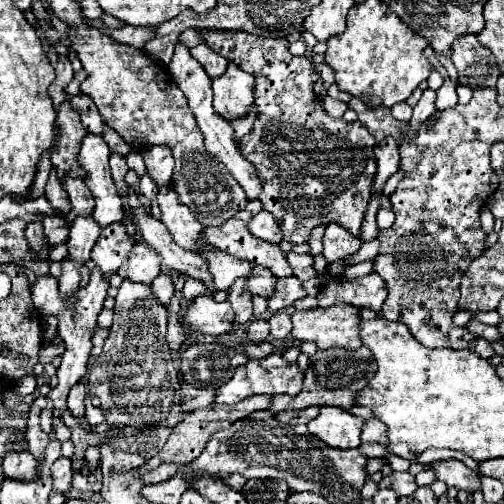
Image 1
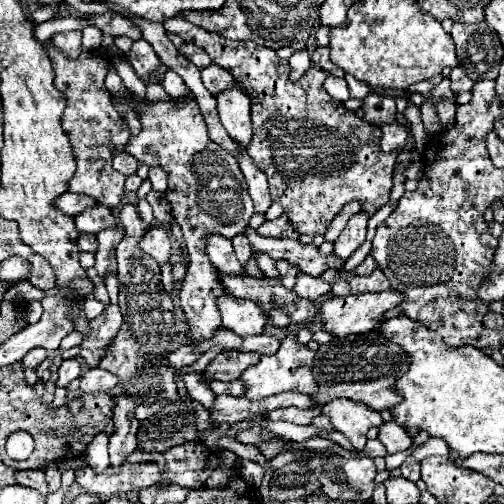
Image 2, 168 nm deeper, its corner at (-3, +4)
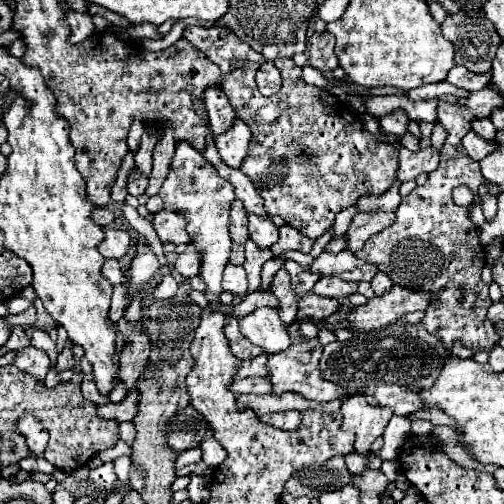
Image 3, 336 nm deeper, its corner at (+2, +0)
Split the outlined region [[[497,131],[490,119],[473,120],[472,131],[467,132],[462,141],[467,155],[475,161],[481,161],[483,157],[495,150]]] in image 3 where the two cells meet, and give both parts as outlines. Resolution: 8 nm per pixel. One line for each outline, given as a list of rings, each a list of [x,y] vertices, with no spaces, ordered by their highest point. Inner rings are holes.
[[[482,118],[473,120],[472,131],[475,131],[477,135],[481,136],[481,138],[484,138],[486,141],[496,141],[498,130],[494,128],[490,119]]]
[[[475,131],[467,132],[466,136],[463,138],[462,144],[467,155],[475,161],[481,161],[483,157],[495,150],[496,147],[496,141],[486,141],[484,138],[477,135]]]

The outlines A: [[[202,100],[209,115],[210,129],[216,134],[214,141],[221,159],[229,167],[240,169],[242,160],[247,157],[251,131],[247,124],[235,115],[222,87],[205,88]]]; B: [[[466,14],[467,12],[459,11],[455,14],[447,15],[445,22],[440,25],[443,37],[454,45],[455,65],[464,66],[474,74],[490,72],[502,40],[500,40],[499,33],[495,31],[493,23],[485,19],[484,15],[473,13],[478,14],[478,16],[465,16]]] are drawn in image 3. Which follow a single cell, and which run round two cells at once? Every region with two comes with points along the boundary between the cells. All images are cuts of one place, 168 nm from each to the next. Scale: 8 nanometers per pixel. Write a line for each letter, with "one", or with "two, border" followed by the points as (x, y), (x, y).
A: two, border (234, 114), (230, 125), (216, 135)
B: one

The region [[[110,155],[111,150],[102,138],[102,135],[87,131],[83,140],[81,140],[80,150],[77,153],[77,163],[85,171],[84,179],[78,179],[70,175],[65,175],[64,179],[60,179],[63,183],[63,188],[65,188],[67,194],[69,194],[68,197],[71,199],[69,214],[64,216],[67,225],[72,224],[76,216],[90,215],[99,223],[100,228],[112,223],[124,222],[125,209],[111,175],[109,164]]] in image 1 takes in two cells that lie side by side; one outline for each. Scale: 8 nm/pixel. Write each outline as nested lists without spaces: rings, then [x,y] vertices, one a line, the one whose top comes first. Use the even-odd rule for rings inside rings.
[[[88,132],[81,140],[77,163],[85,171],[84,182],[94,199],[93,219],[103,228],[112,223],[123,223],[124,207],[111,175],[111,150],[102,135]]]
[[[65,175],[64,179],[60,179],[63,183],[69,198],[71,199],[71,208],[69,214],[64,216],[64,220],[67,221],[67,225],[73,223],[76,216],[90,216],[95,209],[94,199],[86,187],[84,179],[78,179],[74,176]]]

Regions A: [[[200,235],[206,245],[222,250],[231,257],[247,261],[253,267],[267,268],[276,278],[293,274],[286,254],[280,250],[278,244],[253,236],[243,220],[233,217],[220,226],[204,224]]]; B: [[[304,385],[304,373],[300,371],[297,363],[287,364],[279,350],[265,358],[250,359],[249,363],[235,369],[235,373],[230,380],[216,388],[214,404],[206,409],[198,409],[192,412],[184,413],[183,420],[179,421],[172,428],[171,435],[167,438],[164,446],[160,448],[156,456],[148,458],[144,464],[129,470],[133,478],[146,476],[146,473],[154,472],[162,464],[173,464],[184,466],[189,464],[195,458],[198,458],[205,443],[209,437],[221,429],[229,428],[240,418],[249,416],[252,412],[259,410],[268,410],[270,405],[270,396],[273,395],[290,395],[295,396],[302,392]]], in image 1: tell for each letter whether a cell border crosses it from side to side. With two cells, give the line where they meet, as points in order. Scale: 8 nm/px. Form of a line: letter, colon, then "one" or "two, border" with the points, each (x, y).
A: one
B: two, border (268, 397), (265, 394), (256, 394), (242, 399), (232, 406), (212, 407)

